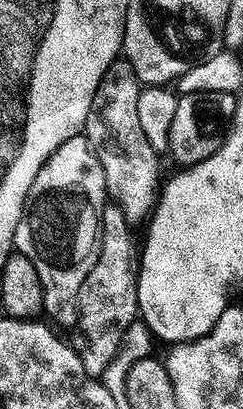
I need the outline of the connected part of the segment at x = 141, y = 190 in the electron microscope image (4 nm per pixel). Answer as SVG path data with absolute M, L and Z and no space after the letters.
M120 56L101 76L101 84L97 84L97 92L93 96L93 104L89 108L85 137L87 145L91 147L95 159L101 164L107 181L107 193L111 195L118 205L123 207L123 214L127 221L137 224L141 218L146 219L155 209L157 195L161 190L161 178L159 182L159 160L160 155L150 146L146 139L144 129L141 128L140 117L137 116L137 102L141 91L139 77L133 72L126 57Z

